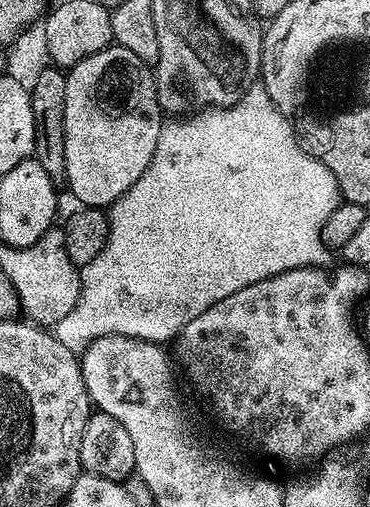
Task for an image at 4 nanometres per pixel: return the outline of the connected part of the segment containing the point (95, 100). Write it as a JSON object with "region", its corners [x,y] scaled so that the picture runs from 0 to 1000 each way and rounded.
{"region":[[[308,85],[278,101],[224,116],[224,124],[200,128],[195,136],[184,138],[176,162],[181,164],[181,203],[176,205],[176,272],[170,274],[173,363],[186,365],[200,393],[222,406],[292,408],[308,396],[319,396],[357,369],[365,353],[376,353],[376,345],[386,345],[386,337],[397,337],[397,321],[408,321],[408,306],[419,306],[419,282],[430,282],[430,258],[441,245],[441,225],[435,207],[424,201],[424,164],[416,138],[392,128],[386,116],[376,116],[376,108],[362,108],[359,103],[343,101],[343,93]]]}

